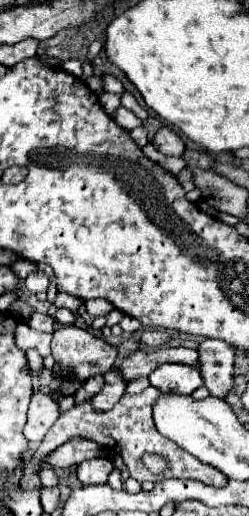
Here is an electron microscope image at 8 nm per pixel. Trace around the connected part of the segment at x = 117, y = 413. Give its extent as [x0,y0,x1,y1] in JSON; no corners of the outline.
[37,386,227,488]

